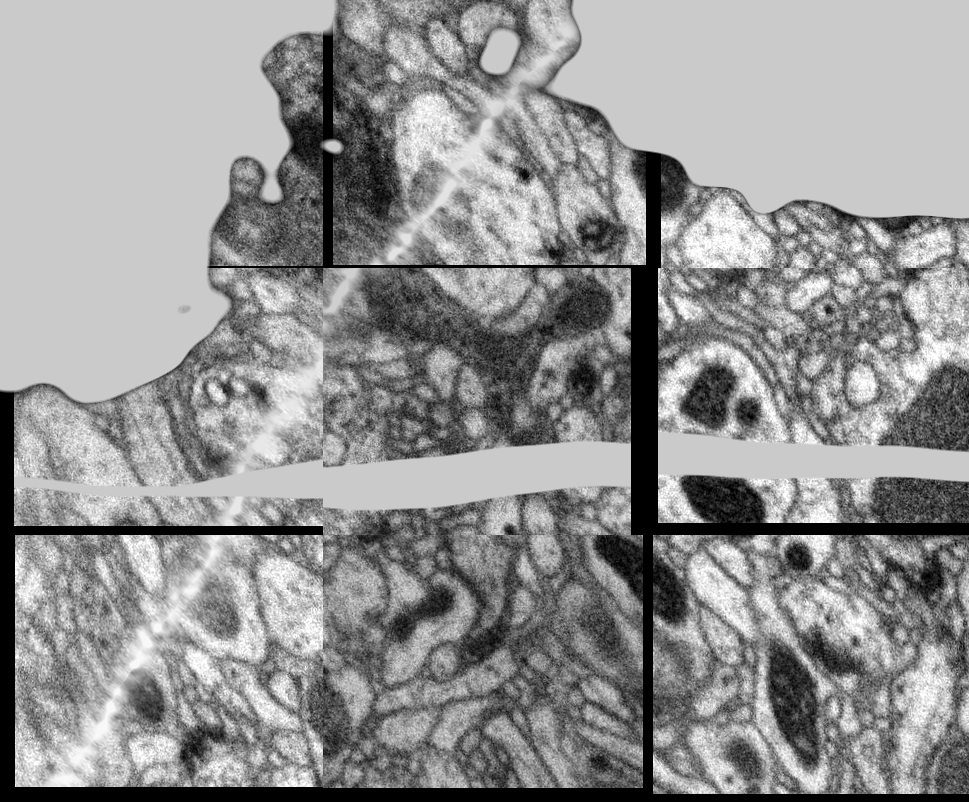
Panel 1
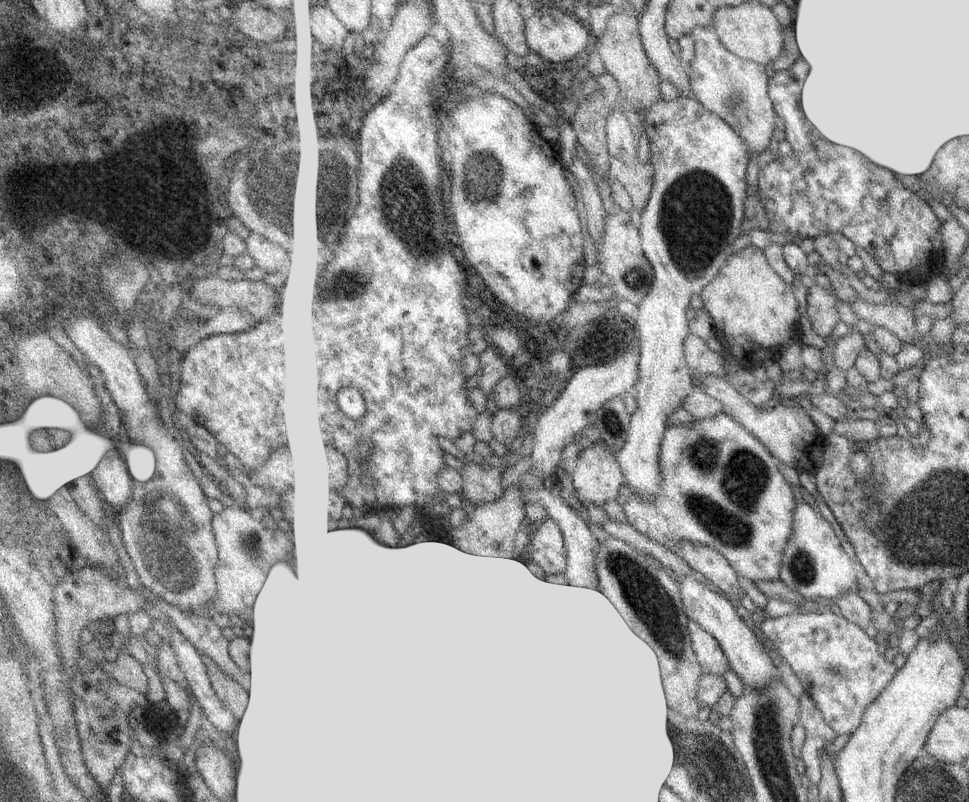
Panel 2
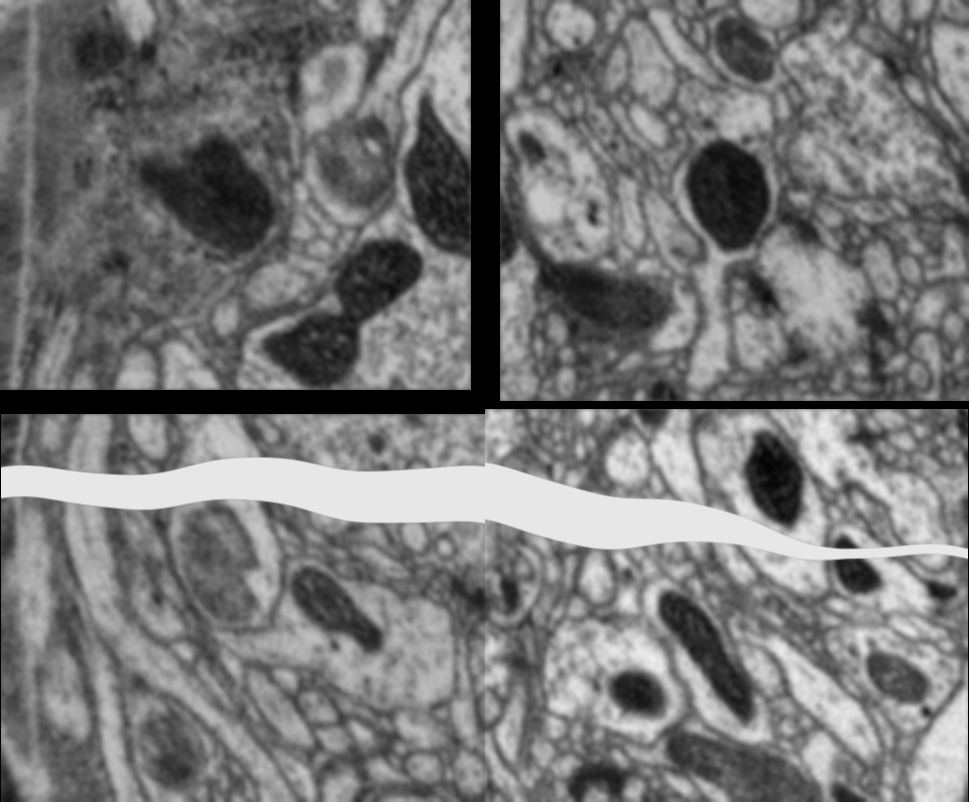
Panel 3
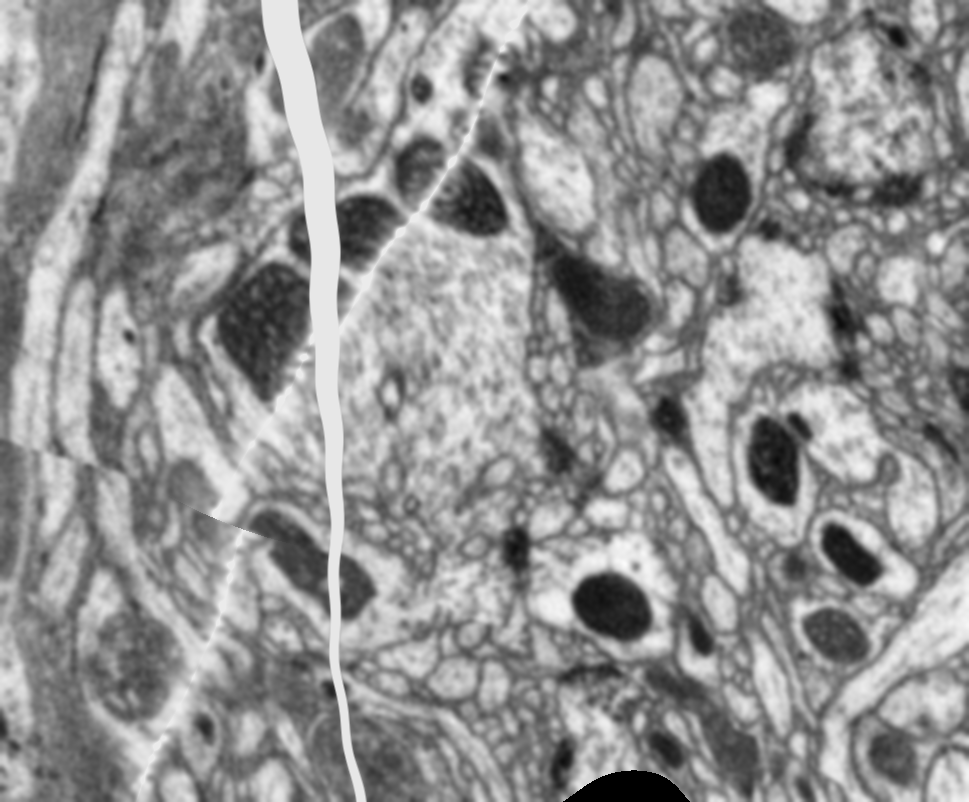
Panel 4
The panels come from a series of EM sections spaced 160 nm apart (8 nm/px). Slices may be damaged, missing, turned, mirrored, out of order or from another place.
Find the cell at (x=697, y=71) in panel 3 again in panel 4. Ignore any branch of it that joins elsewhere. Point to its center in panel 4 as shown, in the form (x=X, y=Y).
(x=727, y=83)

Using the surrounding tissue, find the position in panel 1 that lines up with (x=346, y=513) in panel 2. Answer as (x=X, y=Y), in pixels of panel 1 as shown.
(x=338, y=547)

